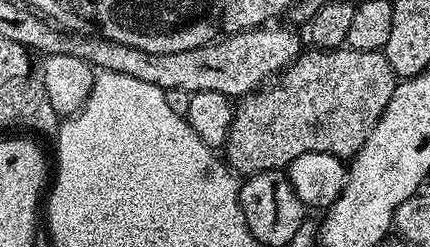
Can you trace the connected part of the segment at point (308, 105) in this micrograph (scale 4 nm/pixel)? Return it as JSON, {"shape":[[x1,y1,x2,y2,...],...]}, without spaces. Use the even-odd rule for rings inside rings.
{"shape":[[313,48,310,51,310,54,309,51,302,53,301,57,280,75,279,81,273,84,278,84,278,86,270,85,268,88,255,90,251,94,244,95,236,103,231,122,231,132,227,136,223,147,224,161,234,174,248,176,250,174,258,174,259,172,267,172,268,170,284,171,291,164,291,160,295,160,295,156,303,156,303,152,327,152,336,158,349,160,359,152,359,148,367,140,367,136,371,136,371,128,375,128,375,124,383,116,383,112,387,108,387,100,391,100,391,96,395,92,399,81,396,72,393,71,391,64,387,60,387,56,379,50,363,52,362,50,351,50,348,48,340,50,319,50]]}

